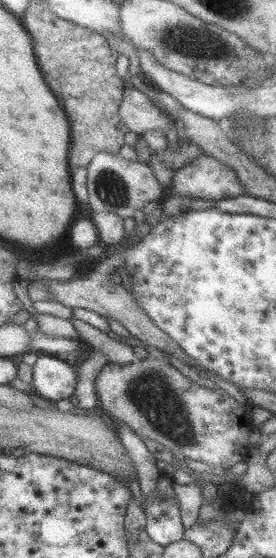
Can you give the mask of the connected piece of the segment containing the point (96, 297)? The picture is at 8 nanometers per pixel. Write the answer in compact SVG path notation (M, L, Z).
M117 246L106 259L101 259L99 263L97 263L94 269L87 274L87 278L69 279L67 281L48 280L49 292L54 296L54 300L63 304L63 306L69 308L84 308L85 310L91 310L91 312L99 314L101 317L109 317L127 329L130 335L139 339L143 344L165 352L165 355L169 354L174 358L180 359L180 361L188 366L190 366L190 364L198 366L195 360L189 359L169 336L165 335L159 328L156 328L152 324L149 317L144 314L143 309L137 304L136 300L133 299L132 294L128 290L121 284L115 284L111 280L113 271L123 264L123 253L124 250Z

